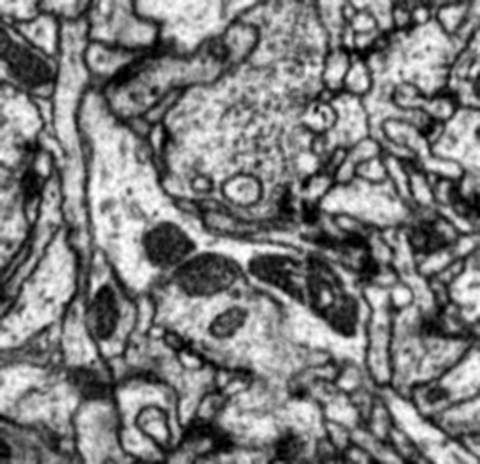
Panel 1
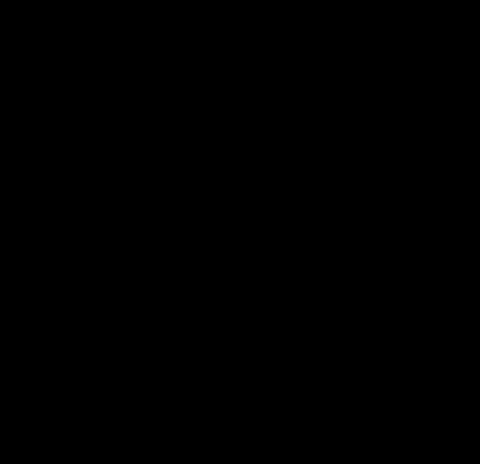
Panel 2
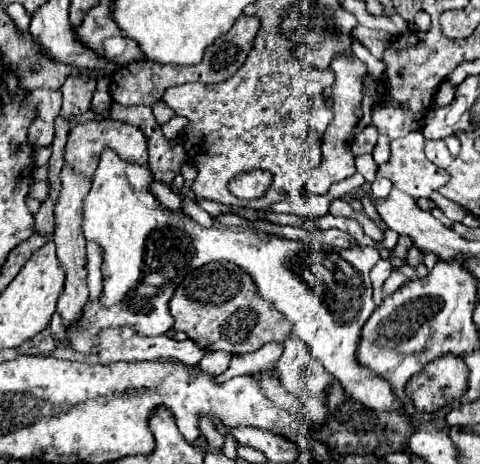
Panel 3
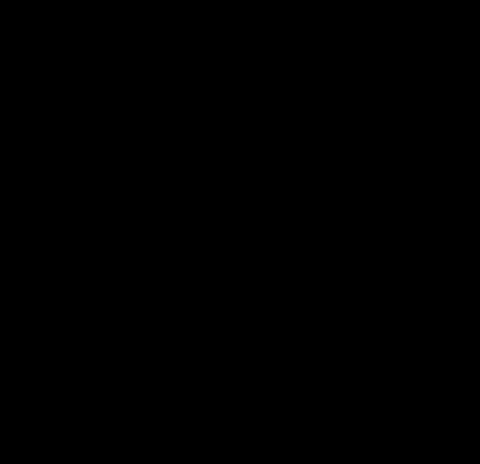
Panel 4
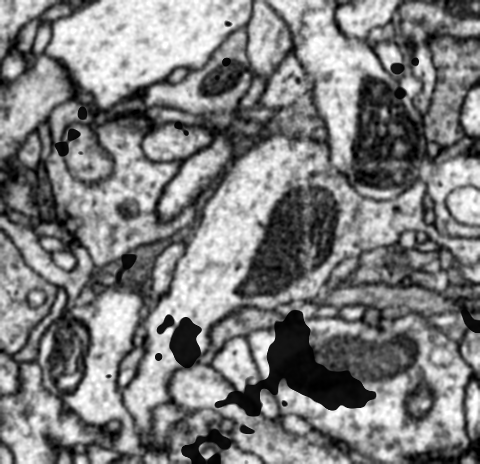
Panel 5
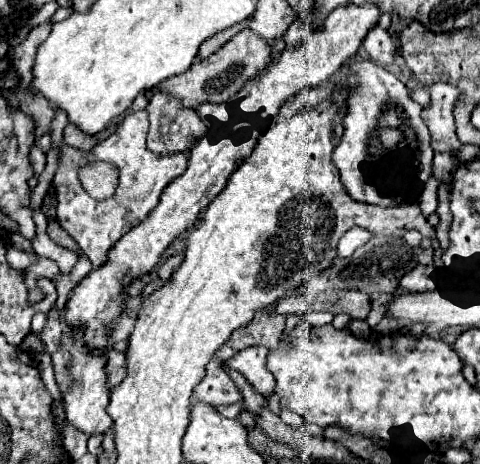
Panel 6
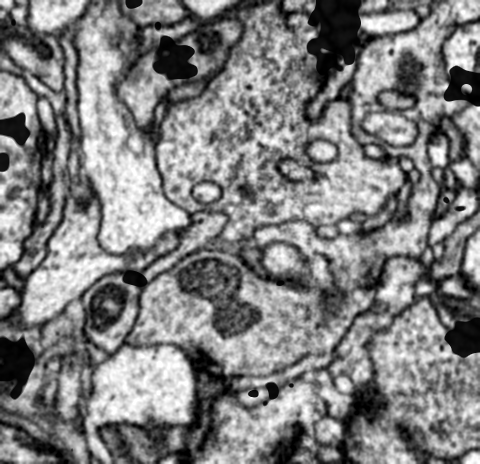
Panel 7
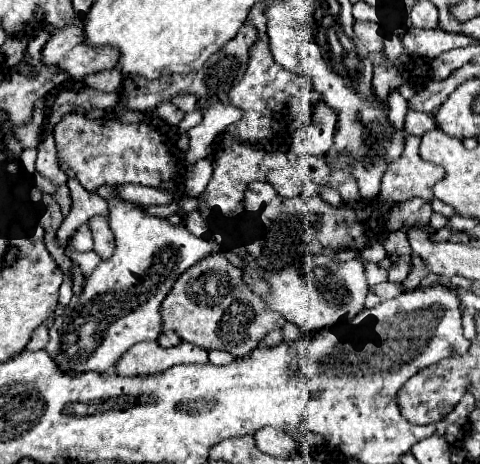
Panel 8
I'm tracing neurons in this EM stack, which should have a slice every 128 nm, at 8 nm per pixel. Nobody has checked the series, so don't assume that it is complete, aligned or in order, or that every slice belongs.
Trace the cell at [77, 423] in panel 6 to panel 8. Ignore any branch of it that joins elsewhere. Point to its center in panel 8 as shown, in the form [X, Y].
[112, 315]

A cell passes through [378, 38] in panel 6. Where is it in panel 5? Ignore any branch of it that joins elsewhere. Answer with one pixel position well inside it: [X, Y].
[389, 52]

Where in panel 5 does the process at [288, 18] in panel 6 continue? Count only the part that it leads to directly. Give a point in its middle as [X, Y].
[269, 40]

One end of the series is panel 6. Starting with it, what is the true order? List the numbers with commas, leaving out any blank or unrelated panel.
6, 5, 8, 3, 1, 7

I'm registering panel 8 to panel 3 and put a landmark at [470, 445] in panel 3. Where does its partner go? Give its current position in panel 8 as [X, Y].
[473, 447]

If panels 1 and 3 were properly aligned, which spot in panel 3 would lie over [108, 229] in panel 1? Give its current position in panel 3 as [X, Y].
[105, 229]

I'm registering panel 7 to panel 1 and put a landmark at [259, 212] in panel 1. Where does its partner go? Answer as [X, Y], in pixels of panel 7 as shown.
[266, 212]

